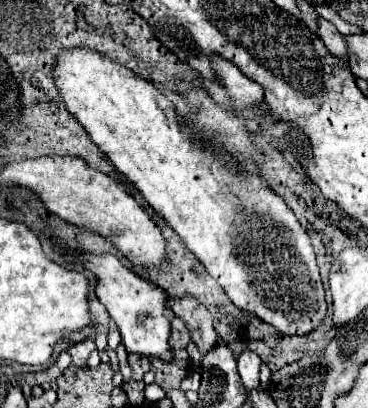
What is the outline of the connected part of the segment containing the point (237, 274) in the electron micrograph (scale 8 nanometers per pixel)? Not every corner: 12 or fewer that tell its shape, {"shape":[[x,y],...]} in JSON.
{"shape":[[61,49],[67,111],[235,307],[309,335],[295,213],[155,83]]}

